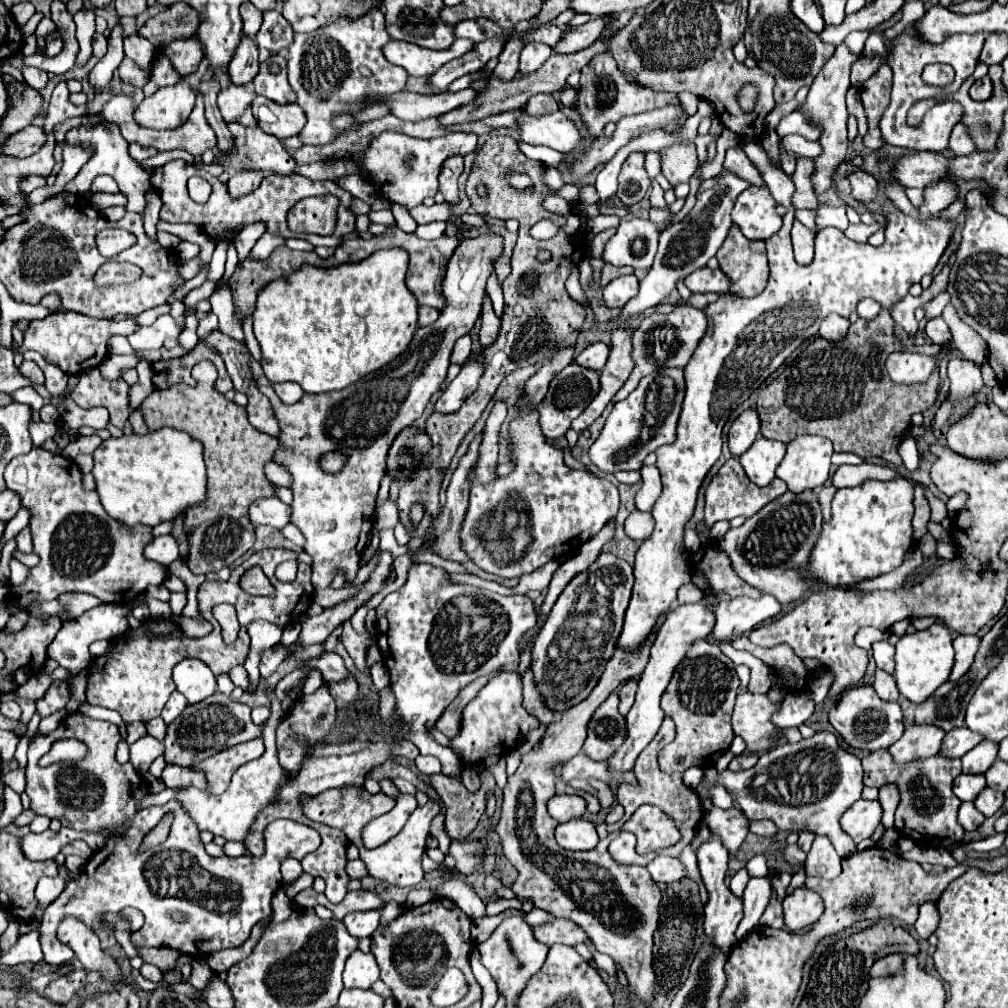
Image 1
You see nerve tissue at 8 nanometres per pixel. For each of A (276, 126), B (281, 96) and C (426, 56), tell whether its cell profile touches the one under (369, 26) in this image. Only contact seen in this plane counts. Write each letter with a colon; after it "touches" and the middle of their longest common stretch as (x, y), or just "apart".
A: touches (303, 114)
B: touches (289, 83)
C: touches (390, 61)

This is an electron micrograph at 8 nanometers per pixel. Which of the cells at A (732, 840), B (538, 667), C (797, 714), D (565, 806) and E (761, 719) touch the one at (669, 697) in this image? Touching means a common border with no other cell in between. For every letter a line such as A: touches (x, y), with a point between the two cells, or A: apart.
A: apart
B: apart
C: apart
D: apart
E: touches (732, 712)

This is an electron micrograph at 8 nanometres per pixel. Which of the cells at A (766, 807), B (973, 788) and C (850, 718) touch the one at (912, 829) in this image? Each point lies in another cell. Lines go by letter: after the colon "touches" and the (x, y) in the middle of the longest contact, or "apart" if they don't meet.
A: touches (863, 773)
B: touches (952, 788)
C: touches (878, 749)

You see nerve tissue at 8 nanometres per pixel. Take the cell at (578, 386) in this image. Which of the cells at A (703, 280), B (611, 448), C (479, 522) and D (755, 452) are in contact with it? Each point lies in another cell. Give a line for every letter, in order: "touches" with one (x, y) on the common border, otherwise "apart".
A: apart
B: apart
C: touches (540, 426)
D: apart

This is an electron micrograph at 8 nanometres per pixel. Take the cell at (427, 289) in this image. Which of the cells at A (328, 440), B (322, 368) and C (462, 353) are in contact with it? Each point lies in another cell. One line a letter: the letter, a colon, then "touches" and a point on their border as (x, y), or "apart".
A: touches (444, 276)
B: touches (406, 270)
C: apart

